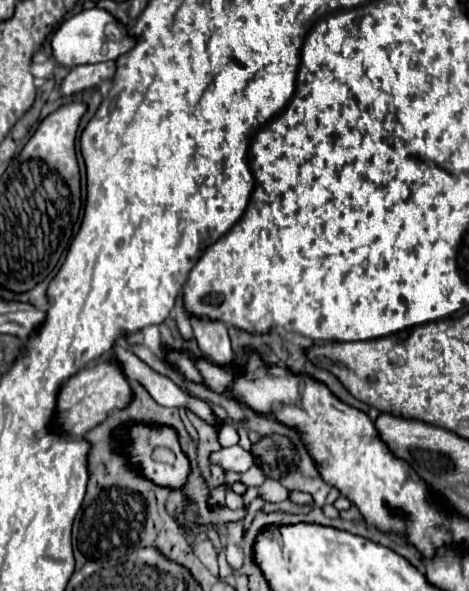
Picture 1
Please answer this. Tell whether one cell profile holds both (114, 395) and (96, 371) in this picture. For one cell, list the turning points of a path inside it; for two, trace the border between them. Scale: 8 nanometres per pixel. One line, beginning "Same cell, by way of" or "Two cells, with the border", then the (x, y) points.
Same cell, by way of (110, 371)

